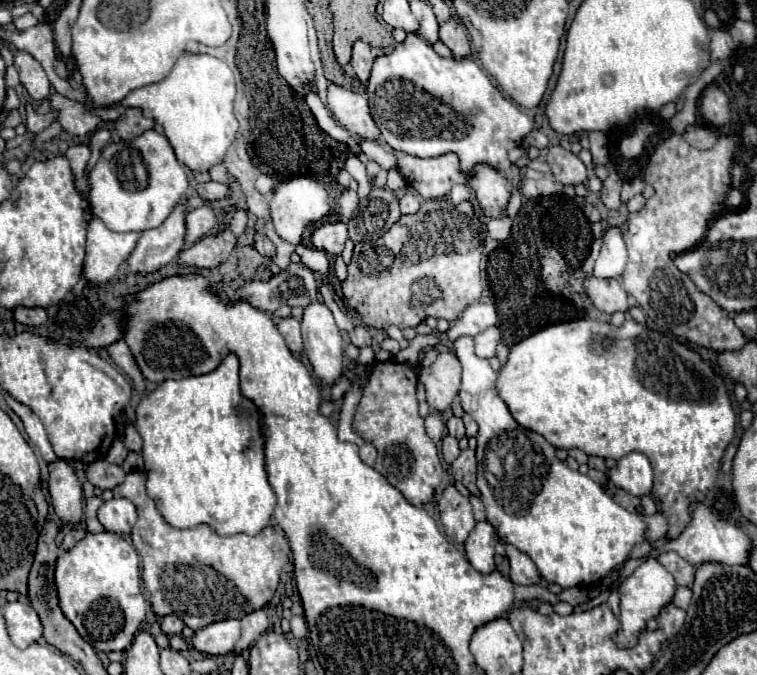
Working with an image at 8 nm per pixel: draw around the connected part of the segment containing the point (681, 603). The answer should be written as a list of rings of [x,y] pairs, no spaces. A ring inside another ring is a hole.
[[[678,587],[676,595],[672,599],[672,605],[676,605],[676,607],[680,607],[680,609],[686,611],[688,605],[690,605],[690,601],[692,601],[692,591],[688,587]]]

